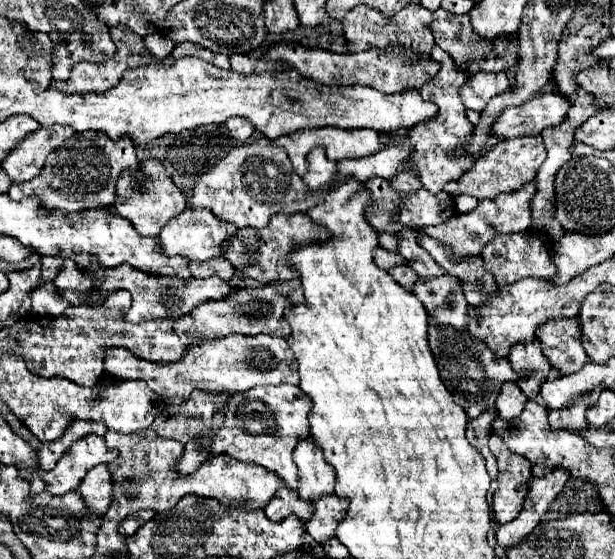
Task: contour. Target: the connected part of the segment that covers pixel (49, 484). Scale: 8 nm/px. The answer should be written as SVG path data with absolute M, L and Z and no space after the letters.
M87 435L87 437L79 439L77 443L73 443L71 449L67 449L67 453L57 461L55 469L43 471L43 469L19 469L17 467L17 471L19 471L19 475L23 479L29 479L31 489L33 489L33 495L37 495L41 491L49 491L51 495L63 495L63 493L75 491L77 485L79 485L79 481L85 477L85 473L91 467L95 467L99 463L111 463L115 457L117 457L115 449L109 449L105 445L105 439L103 437L99 437L99 435Z

